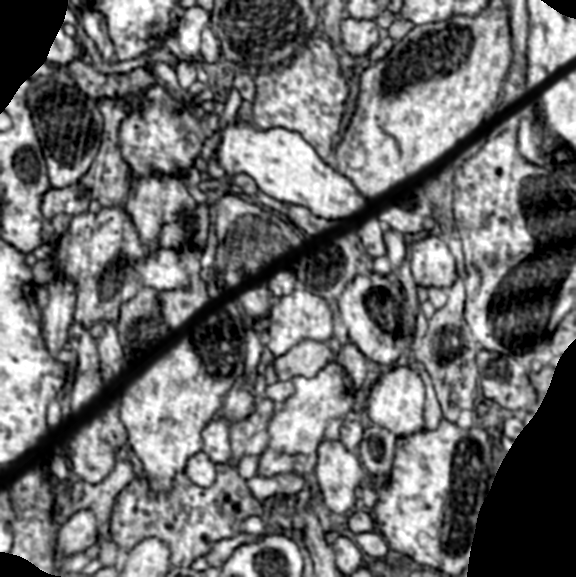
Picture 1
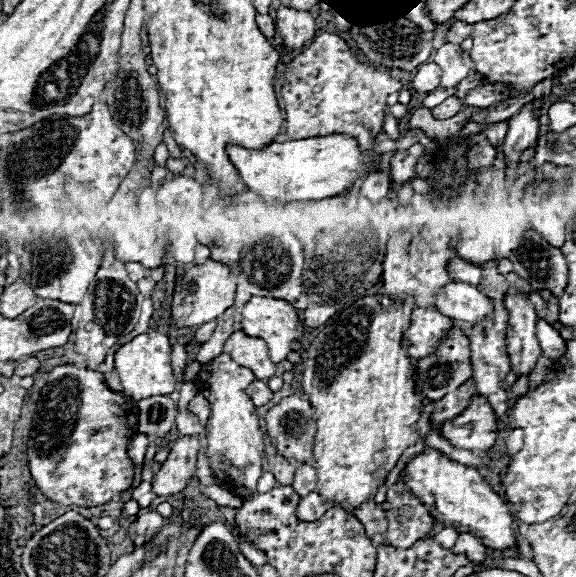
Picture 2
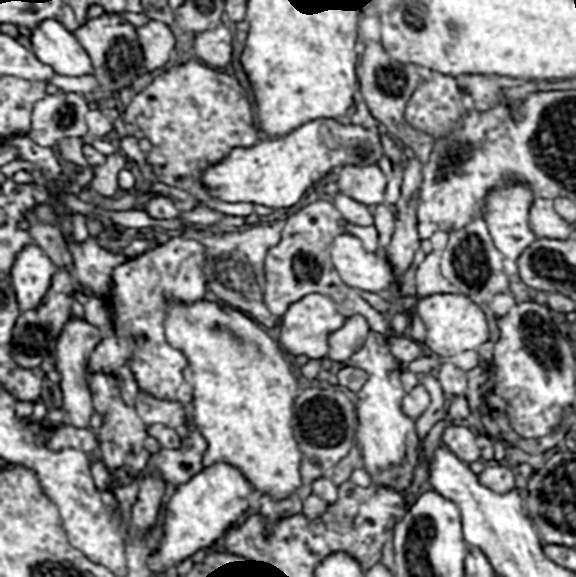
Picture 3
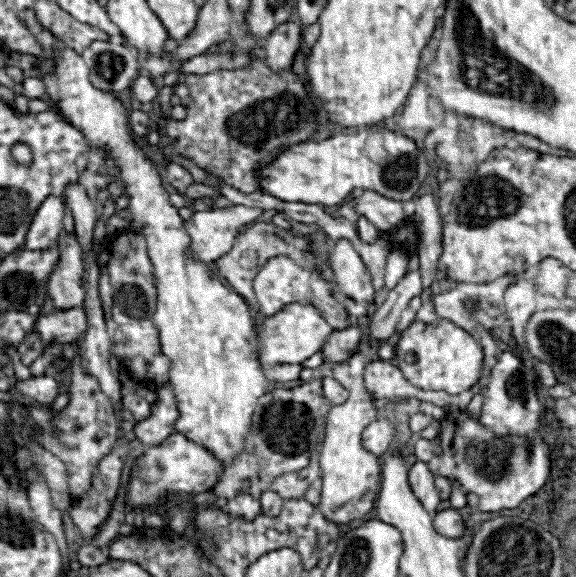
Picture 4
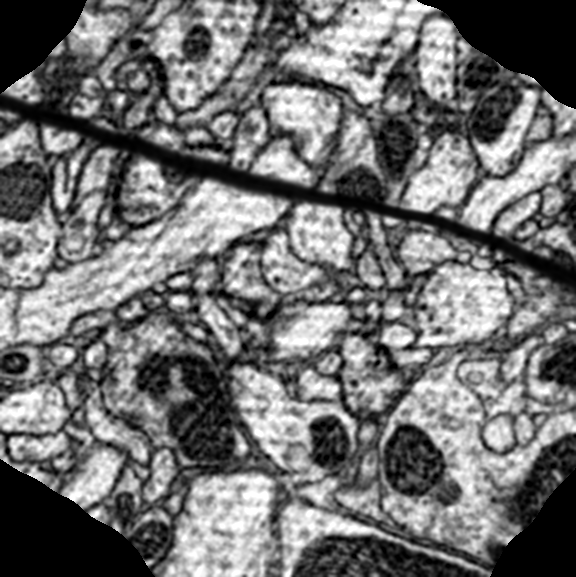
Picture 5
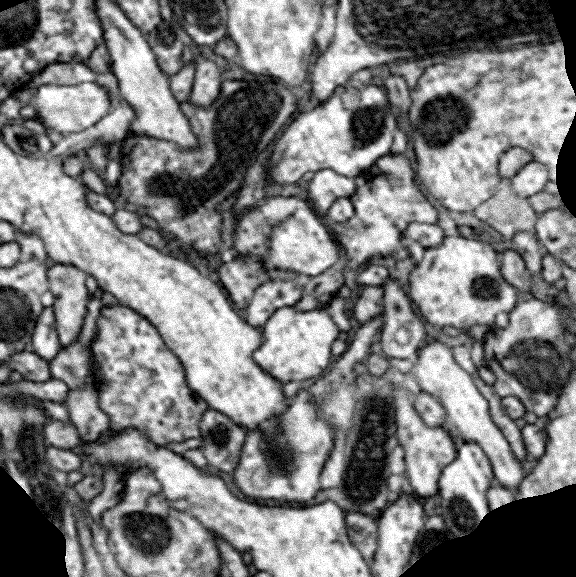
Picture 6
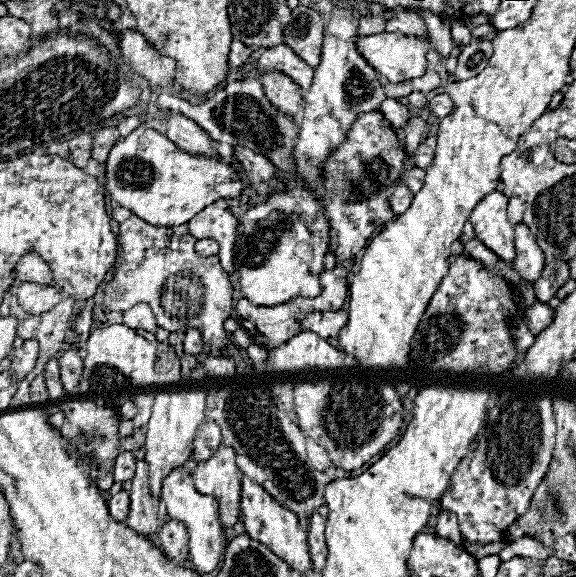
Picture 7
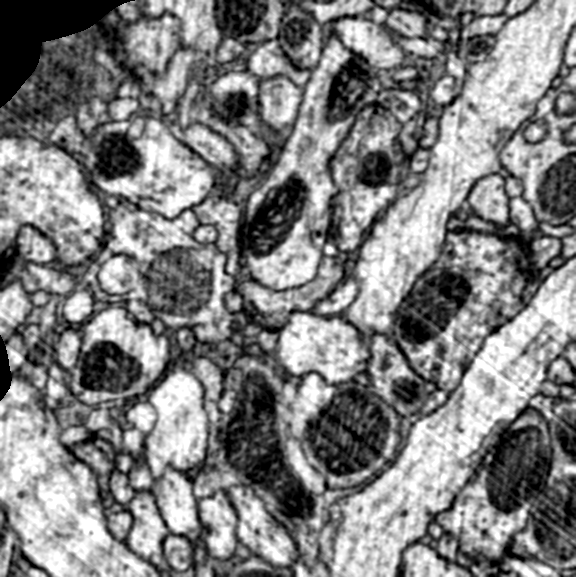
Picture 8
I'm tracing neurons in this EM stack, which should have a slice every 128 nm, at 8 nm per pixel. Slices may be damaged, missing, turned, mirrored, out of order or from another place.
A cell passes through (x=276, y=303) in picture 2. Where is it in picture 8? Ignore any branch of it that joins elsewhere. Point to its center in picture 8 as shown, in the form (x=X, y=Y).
(x=310, y=345)

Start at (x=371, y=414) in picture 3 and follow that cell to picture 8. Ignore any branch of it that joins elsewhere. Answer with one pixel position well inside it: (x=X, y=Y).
(x=220, y=520)

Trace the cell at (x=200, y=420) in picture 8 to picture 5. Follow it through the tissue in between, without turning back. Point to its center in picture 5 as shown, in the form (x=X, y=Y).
(x=545, y=161)

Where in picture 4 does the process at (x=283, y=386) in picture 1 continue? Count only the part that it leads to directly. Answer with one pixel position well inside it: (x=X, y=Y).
(x=336, y=394)

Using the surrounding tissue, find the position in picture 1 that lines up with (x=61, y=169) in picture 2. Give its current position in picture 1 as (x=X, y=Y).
(x=524, y=226)

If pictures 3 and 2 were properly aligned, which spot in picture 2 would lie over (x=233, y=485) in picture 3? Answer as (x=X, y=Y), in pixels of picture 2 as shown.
(x=395, y=465)

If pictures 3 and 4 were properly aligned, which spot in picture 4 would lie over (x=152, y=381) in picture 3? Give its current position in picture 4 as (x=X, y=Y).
(x=134, y=345)

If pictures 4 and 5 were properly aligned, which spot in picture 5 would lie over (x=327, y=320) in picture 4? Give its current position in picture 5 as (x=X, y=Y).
(x=344, y=271)

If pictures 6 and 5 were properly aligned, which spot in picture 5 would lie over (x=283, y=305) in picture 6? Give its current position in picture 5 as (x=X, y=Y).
(x=294, y=255)

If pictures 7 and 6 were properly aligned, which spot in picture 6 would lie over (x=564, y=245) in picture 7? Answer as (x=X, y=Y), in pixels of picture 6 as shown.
(x=10, y=337)

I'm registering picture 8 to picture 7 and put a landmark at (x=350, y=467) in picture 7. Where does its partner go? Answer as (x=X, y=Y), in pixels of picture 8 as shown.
(x=352, y=488)

